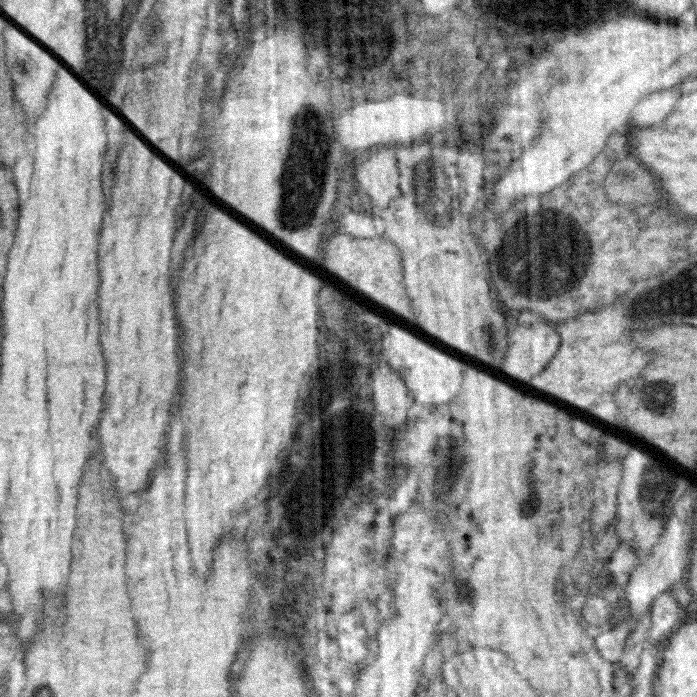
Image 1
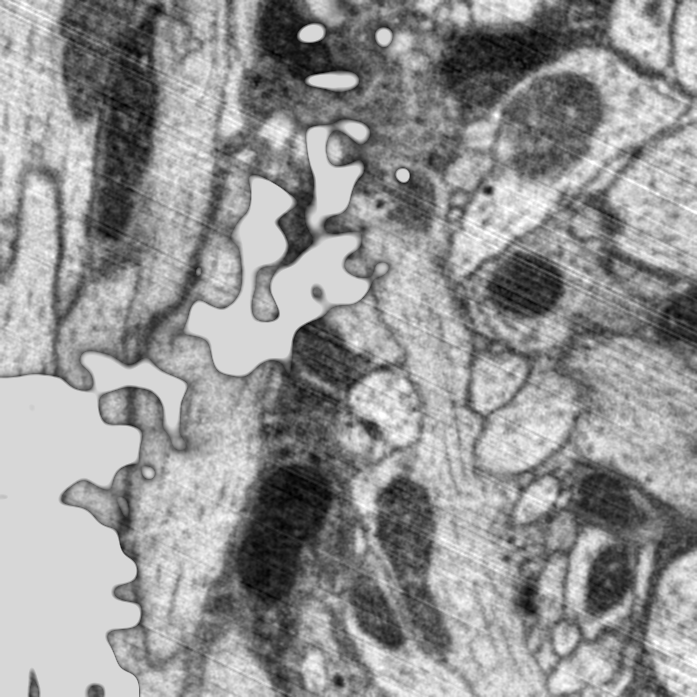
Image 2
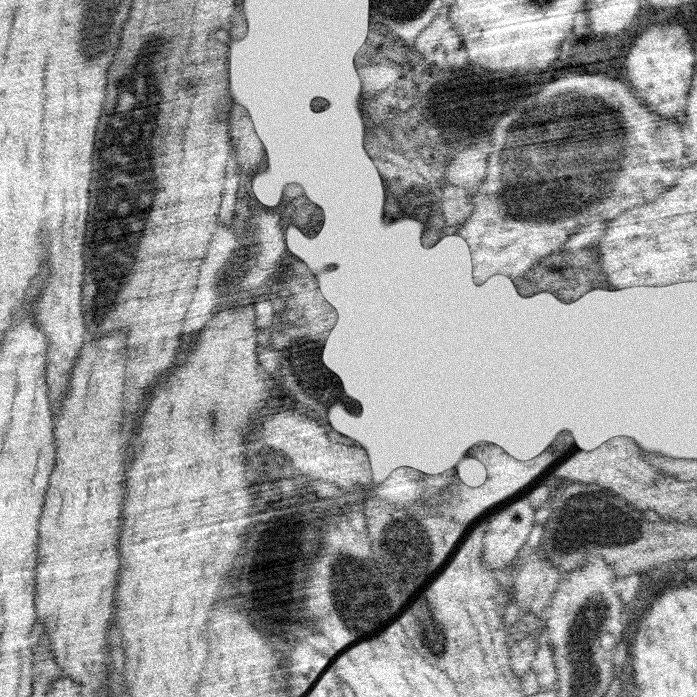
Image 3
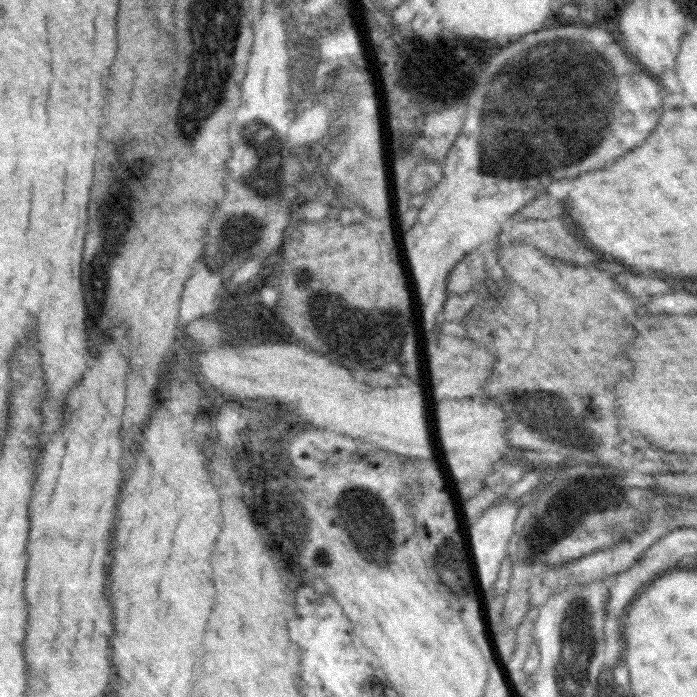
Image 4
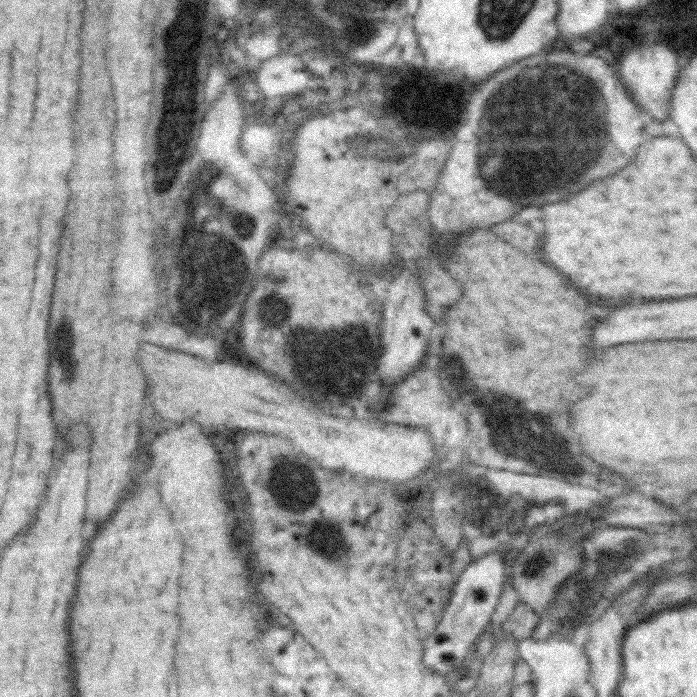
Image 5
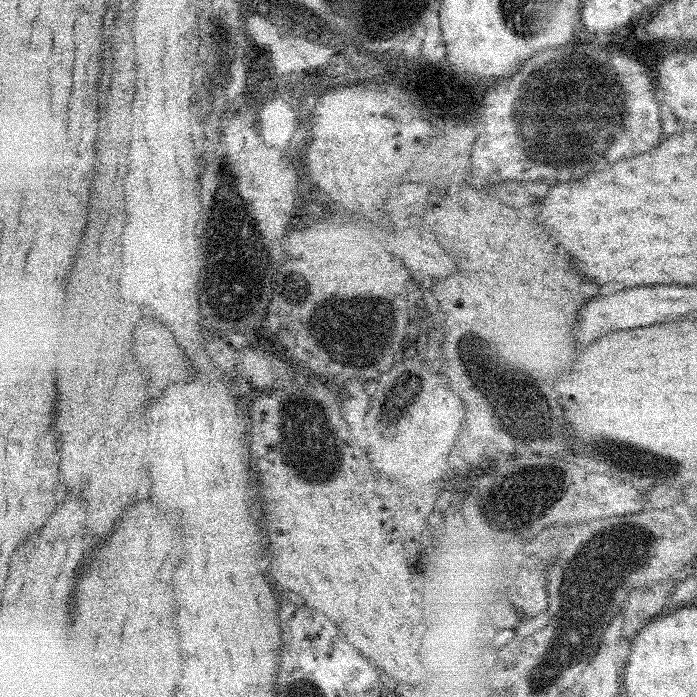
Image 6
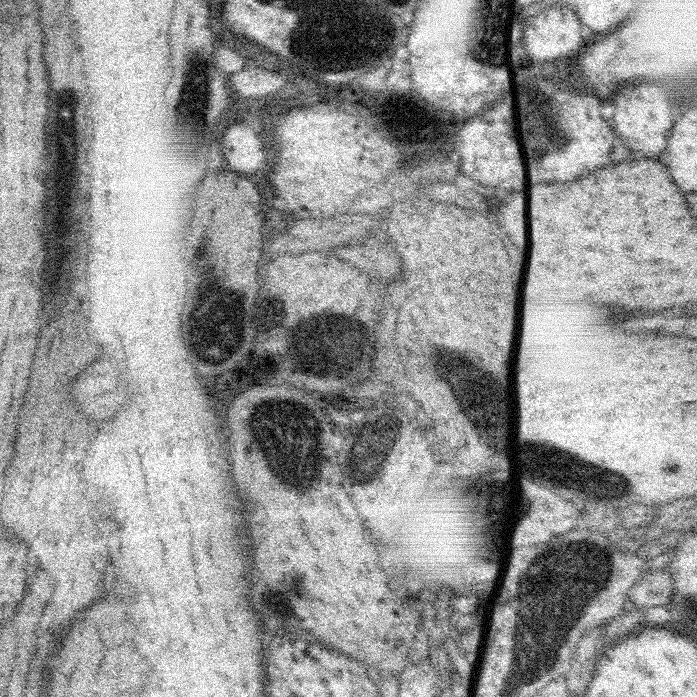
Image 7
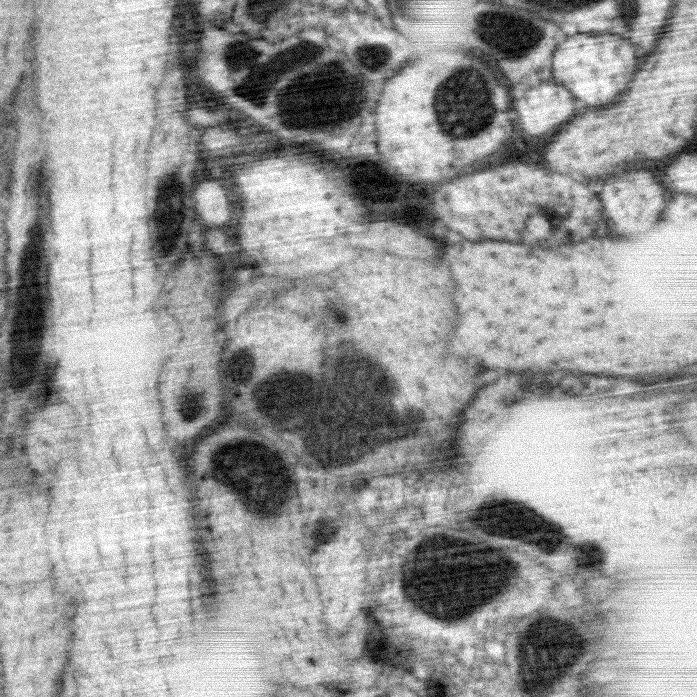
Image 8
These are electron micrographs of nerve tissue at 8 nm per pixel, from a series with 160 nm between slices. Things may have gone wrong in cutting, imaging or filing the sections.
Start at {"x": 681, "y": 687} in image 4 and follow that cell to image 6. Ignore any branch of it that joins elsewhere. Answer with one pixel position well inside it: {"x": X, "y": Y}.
{"x": 686, "y": 674}

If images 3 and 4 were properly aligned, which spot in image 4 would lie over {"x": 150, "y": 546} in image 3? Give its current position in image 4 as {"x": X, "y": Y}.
{"x": 164, "y": 492}

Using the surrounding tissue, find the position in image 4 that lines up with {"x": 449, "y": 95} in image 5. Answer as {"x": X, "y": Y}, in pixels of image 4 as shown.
{"x": 449, "y": 73}

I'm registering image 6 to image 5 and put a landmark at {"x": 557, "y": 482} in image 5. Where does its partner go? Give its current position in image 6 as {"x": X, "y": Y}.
{"x": 578, "y": 466}

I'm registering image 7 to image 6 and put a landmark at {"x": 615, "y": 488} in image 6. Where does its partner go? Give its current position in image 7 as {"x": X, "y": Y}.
{"x": 578, "y": 502}

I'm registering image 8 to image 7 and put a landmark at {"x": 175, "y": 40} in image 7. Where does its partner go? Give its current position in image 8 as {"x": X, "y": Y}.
{"x": 158, "y": 93}

